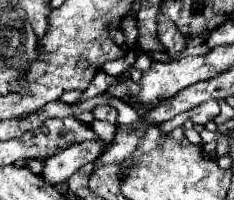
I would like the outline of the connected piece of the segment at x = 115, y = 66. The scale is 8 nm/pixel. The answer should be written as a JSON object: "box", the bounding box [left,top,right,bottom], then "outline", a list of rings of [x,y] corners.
{"box":[99,51,137,76],"outline":[[[129,51],[126,57],[122,57],[118,60],[107,61],[102,68],[99,69],[111,76],[118,76],[123,70],[130,68],[137,60],[137,55],[134,51]]]}

